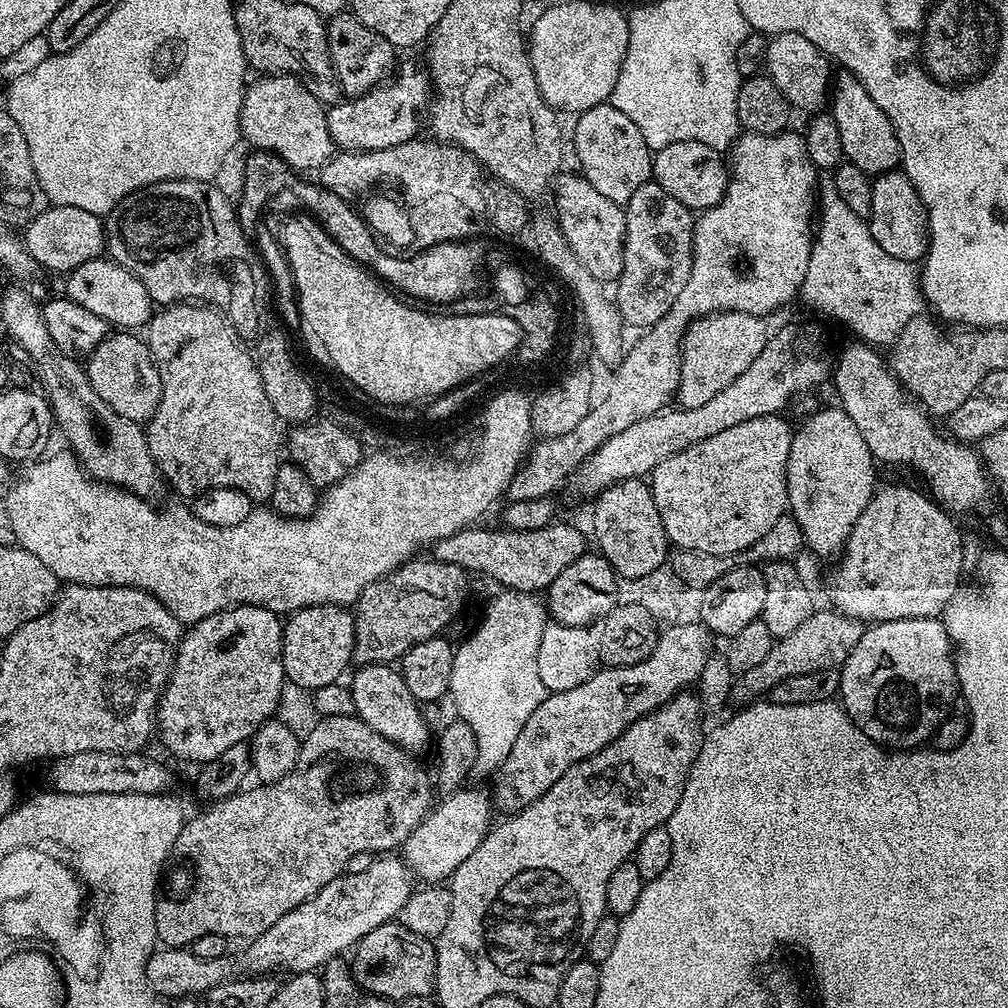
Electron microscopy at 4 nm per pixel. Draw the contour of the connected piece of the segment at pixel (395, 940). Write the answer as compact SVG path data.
M399 922L370 930L354 949L352 976L365 993L399 1002L415 996L432 996L436 986L436 946L424 936L406 930Z

